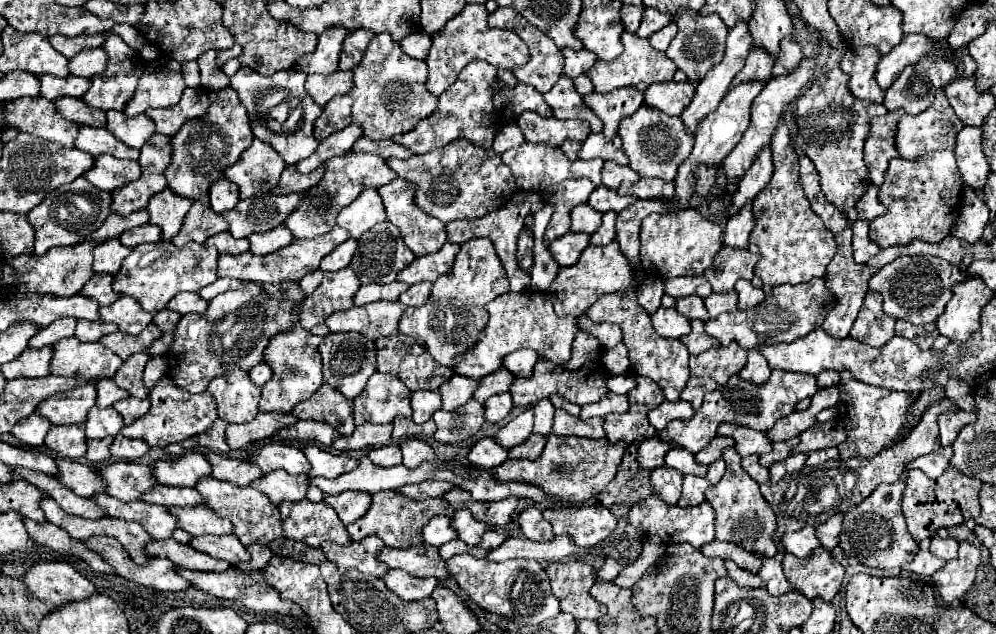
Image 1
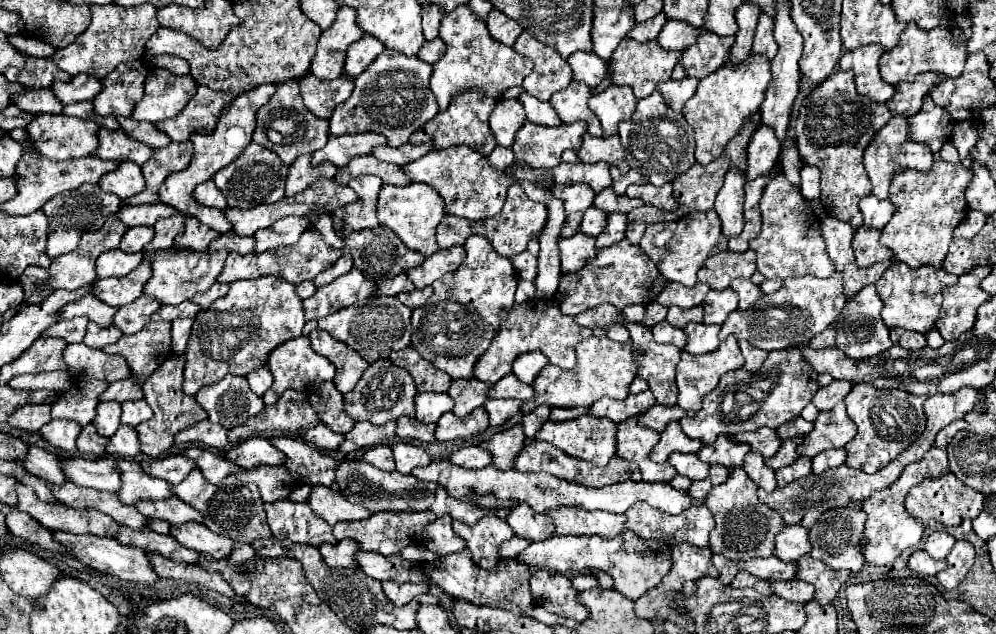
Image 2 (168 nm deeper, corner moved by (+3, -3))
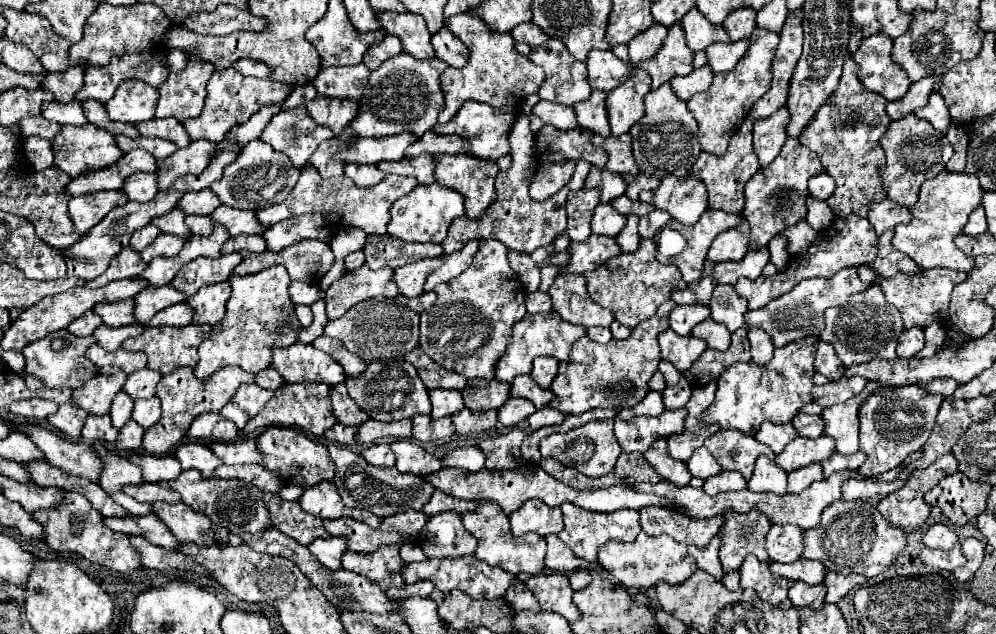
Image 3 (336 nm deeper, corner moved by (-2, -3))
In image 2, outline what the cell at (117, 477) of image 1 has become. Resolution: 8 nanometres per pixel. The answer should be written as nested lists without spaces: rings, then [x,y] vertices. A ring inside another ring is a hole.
[[[67,458],[63,470],[71,482],[85,488],[117,492],[121,488],[121,472],[113,458]]]

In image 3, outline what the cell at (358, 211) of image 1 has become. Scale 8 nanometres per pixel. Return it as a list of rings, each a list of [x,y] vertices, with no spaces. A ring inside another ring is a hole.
[[[346,164],[344,174],[356,182],[356,186],[372,186],[380,182],[386,174],[376,166],[360,166],[360,164]]]

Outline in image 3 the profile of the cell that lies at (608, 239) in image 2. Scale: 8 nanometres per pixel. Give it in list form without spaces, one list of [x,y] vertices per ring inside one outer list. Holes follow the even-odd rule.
[[[628,216],[626,228],[616,236],[622,252],[636,252],[640,246],[640,234],[638,234],[638,216]]]

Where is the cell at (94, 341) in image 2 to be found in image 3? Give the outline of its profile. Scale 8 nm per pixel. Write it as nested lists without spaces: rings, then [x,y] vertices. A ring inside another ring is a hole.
[[[102,324],[102,326],[98,326],[98,328],[94,330],[94,336],[96,336],[96,340],[98,340],[98,344],[100,344],[102,348],[114,352],[114,350],[118,350],[118,348],[122,346],[122,342],[124,342],[126,338],[140,336],[142,332],[144,332],[144,326],[140,326],[140,324],[138,324],[138,326],[136,326],[136,324],[132,324],[132,326],[122,326],[122,328],[110,328],[110,326]]]

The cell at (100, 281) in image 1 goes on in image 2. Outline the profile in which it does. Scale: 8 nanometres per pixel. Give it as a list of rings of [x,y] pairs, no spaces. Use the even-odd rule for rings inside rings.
[[[143,260],[135,270],[131,270],[131,274],[123,276],[123,278],[101,278],[93,284],[91,294],[99,300],[103,300],[109,306],[123,306],[133,302],[135,298],[139,298],[143,294],[143,286],[147,282],[147,278],[151,278],[151,266],[147,260]]]

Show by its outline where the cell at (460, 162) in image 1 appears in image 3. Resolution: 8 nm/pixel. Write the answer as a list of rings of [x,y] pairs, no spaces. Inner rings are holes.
[[[438,154],[436,156],[436,182],[460,192],[464,196],[466,204],[466,214],[470,218],[478,218],[484,214],[484,210],[496,200],[496,190],[494,190],[494,178],[498,174],[498,164],[494,160],[484,160],[468,154]]]

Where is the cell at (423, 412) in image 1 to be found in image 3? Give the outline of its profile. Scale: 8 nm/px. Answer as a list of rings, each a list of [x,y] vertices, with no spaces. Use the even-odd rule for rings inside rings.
[[[444,388],[430,390],[430,400],[432,400],[432,418],[434,420],[452,416],[464,408],[464,400],[458,390],[444,390]]]

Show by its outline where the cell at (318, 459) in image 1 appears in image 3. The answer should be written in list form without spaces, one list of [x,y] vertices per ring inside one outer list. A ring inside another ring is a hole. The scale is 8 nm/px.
[[[272,426],[264,430],[260,438],[256,438],[256,448],[262,454],[262,466],[280,474],[280,478],[284,478],[288,484],[308,488],[318,482],[330,482],[334,478],[334,466],[332,466],[332,460],[328,458],[326,446],[310,440],[300,430],[284,430],[284,428]]]

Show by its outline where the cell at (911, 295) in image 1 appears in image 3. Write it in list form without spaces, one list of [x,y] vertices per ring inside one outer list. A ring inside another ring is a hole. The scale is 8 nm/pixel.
[[[932,268],[932,270],[926,270],[924,274],[918,274],[918,276],[896,274],[892,278],[882,278],[880,288],[886,294],[886,300],[900,310],[906,328],[912,328],[912,326],[926,328],[928,324],[940,320],[948,312],[952,288],[956,284],[964,282],[964,278],[966,278],[966,272],[946,270],[946,268]]]

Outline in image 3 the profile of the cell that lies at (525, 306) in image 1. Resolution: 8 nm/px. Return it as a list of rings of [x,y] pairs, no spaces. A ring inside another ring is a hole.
[[[552,312],[550,316],[536,314],[536,320],[534,318],[520,320],[512,330],[512,344],[508,344],[506,354],[500,358],[500,364],[496,366],[496,380],[512,382],[520,374],[530,374],[532,360],[538,356],[554,356],[556,360],[568,360],[572,344],[582,336],[586,336],[584,326],[568,324],[556,312]]]

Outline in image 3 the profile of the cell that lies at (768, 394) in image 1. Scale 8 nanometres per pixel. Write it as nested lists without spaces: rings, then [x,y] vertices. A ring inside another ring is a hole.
[[[808,336],[802,338],[798,342],[786,344],[784,348],[776,348],[774,358],[764,364],[764,366],[756,366],[752,362],[734,362],[732,366],[728,366],[728,370],[724,370],[724,374],[720,374],[718,378],[718,390],[716,390],[716,400],[714,404],[702,414],[702,422],[704,424],[720,424],[720,428],[724,430],[742,430],[748,436],[754,436],[762,422],[772,422],[772,424],[784,424],[790,422],[804,404],[808,404],[812,400],[812,374],[814,374],[814,354],[818,348],[818,338],[816,336]]]

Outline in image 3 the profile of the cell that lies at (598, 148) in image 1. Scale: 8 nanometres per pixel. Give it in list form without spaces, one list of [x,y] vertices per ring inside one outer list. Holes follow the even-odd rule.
[[[622,134],[620,138],[606,138],[604,140],[604,150],[608,152],[608,164],[606,168],[610,172],[616,174],[638,174],[638,166],[636,160],[632,156],[632,142],[630,142],[630,134]]]

